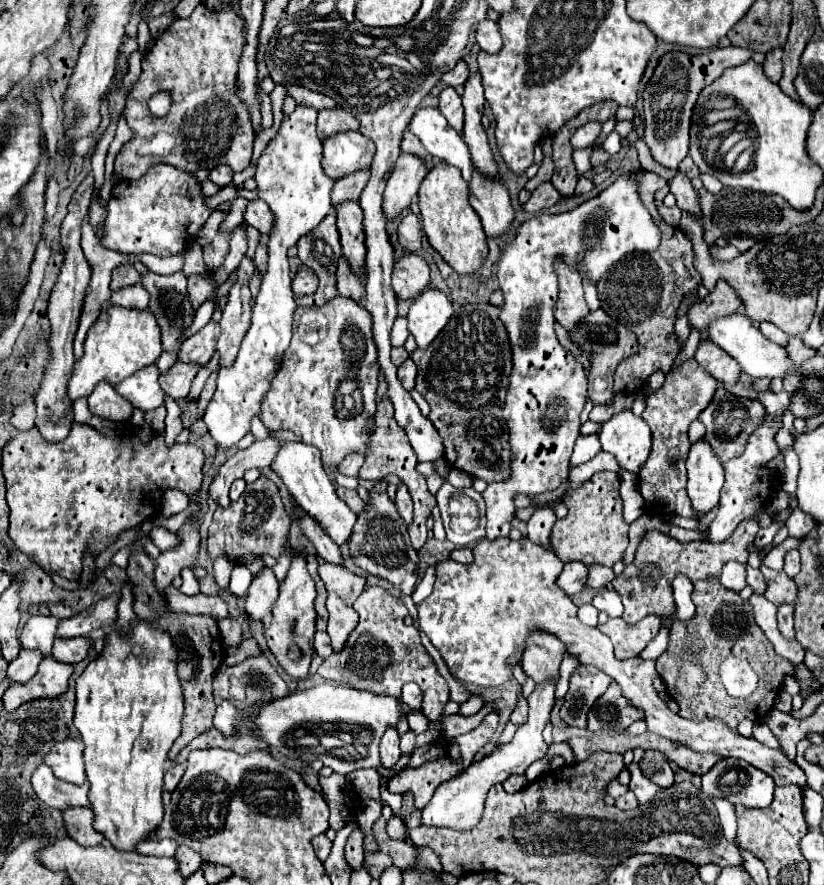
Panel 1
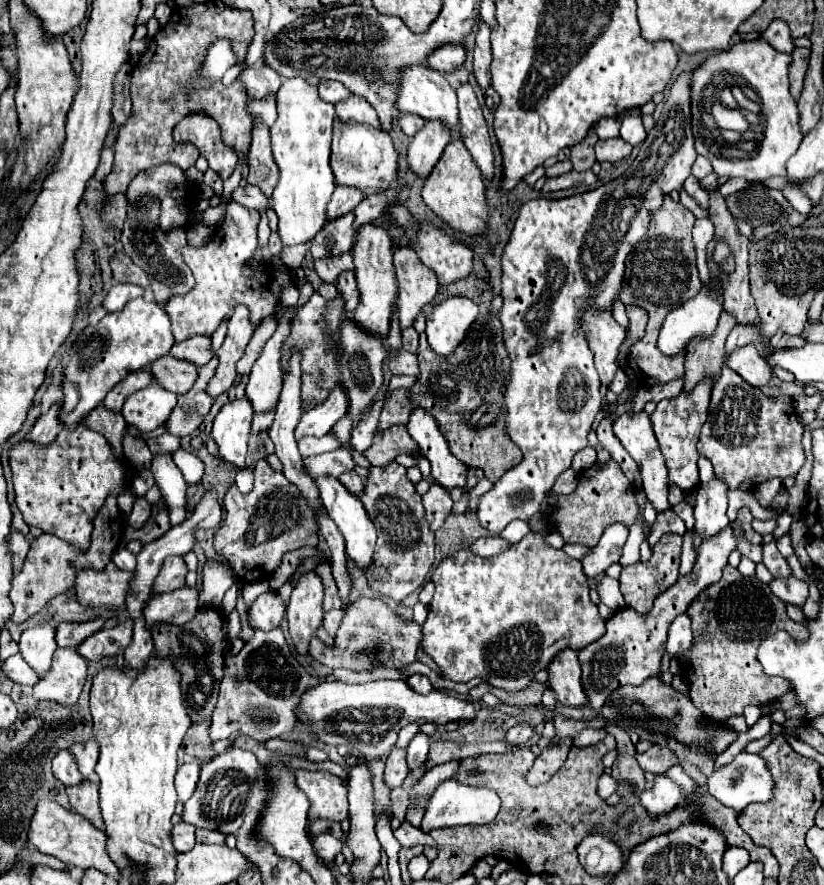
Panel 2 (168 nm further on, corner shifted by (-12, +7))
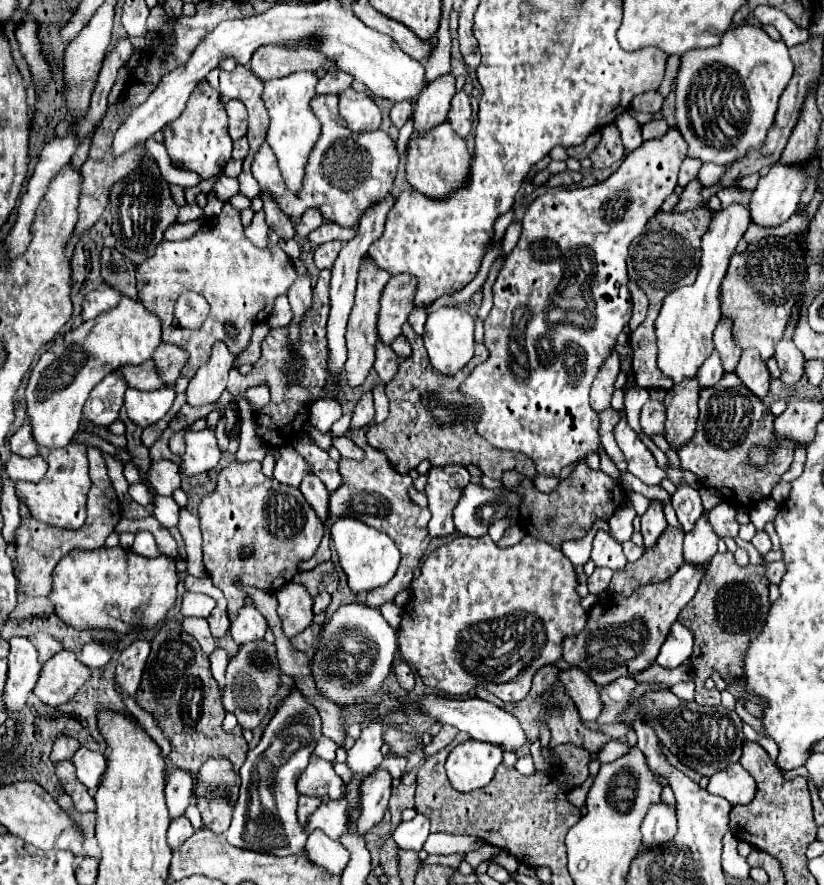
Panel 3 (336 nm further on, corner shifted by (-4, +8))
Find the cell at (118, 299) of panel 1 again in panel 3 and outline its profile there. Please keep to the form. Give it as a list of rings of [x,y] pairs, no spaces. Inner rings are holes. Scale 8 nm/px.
[[[101,286],[93,292],[89,292],[83,300],[83,312],[81,312],[81,318],[83,320],[91,320],[95,316],[99,316],[101,312],[113,308],[117,302],[121,300],[121,292],[109,288],[109,286]]]

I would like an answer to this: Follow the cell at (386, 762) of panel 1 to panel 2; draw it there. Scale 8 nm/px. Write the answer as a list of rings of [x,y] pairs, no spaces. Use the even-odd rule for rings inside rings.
[[[395,747],[387,757],[387,767],[385,767],[385,777],[383,779],[391,789],[395,789],[405,781],[407,773],[409,773],[407,751],[401,749],[401,747]]]

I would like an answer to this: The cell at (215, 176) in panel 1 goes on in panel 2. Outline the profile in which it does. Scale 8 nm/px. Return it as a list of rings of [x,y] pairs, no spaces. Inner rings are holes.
[[[193,113],[179,121],[173,129],[175,141],[187,141],[195,143],[201,151],[201,155],[209,161],[209,167],[221,177],[227,179],[235,165],[237,165],[237,153],[221,143],[221,133],[217,123],[203,115],[203,113]]]

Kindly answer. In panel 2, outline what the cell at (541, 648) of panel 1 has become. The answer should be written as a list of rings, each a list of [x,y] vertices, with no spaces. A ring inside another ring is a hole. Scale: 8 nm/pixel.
[[[563,649],[553,663],[547,665],[549,685],[555,691],[559,703],[567,707],[587,707],[587,697],[581,687],[581,667],[577,661],[577,651]]]

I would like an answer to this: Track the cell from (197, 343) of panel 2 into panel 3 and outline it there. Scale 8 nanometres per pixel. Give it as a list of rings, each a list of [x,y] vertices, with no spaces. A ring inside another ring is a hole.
[[[161,344],[155,350],[151,360],[157,364],[157,374],[165,380],[165,384],[173,386],[175,380],[179,378],[179,372],[181,372],[185,360],[187,360],[187,354],[179,346]]]

